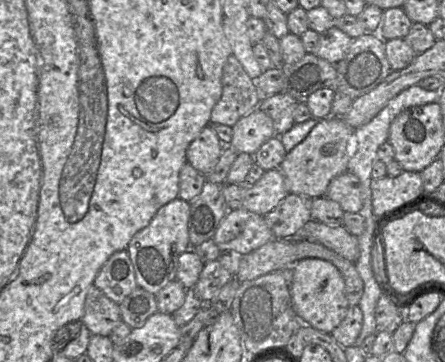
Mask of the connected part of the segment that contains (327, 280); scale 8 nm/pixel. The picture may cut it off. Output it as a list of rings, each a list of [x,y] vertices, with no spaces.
[[[304,258],[293,265],[290,294],[300,321],[325,333],[331,333],[342,322],[350,306],[341,272],[333,263],[320,258]]]

